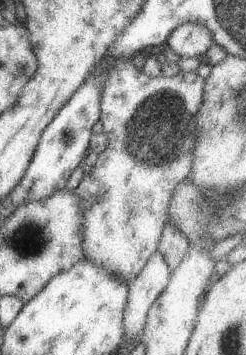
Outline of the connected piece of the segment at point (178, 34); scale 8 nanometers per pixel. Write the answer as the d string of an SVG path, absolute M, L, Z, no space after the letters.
M194 23L181 24L167 38L166 47L174 50L180 57L205 57L207 50L214 44L212 33Z

